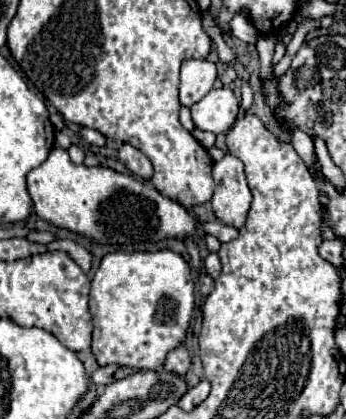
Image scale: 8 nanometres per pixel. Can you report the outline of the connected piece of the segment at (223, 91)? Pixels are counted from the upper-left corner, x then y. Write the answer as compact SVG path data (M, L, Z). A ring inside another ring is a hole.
M229 87L211 89L199 103L191 107L191 117L197 129L211 133L227 133L239 113L239 101Z

